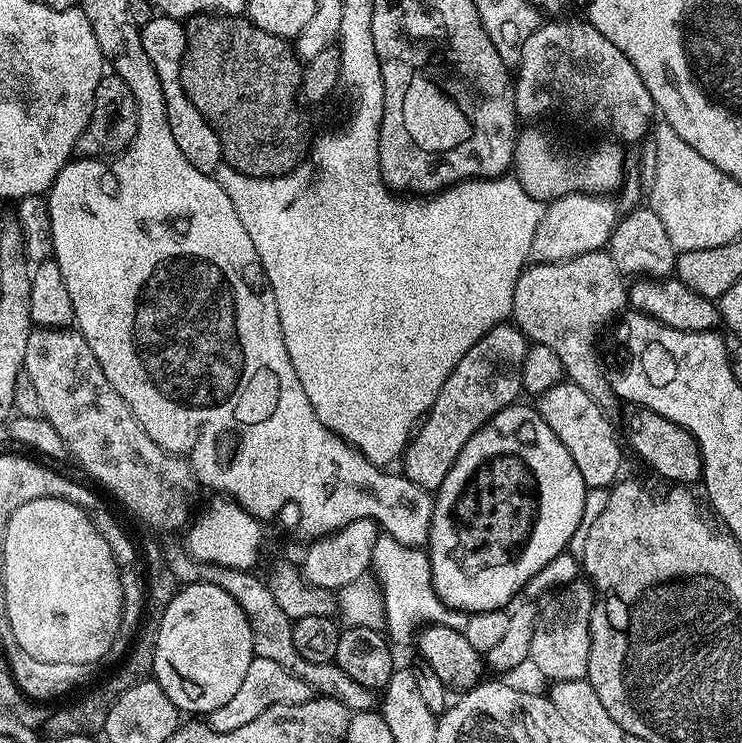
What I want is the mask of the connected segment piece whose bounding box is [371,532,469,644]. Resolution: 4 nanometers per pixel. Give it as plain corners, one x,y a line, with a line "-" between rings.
382,532
377,535
371,558
371,569
384,600
385,631
393,643
411,643
417,630
429,624
464,631
469,613
450,608
438,598
432,582
432,568
423,549
405,548
395,535

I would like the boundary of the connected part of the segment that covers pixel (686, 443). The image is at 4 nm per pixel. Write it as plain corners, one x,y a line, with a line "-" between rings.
632,406
627,410
629,412
624,416
624,428
622,424
622,436
627,447
629,444
644,463
649,464
662,479
668,480
664,482
676,486
692,486
695,480
697,483
701,479
700,448
689,432
649,408

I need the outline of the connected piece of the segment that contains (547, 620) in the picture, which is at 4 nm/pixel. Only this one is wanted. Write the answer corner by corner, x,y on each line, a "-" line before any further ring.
577,578
565,588
553,591
543,601
545,604
539,605
528,658
531,667
536,667
548,682
583,680
587,677
590,662
590,614
595,601
596,594
591,583
587,579

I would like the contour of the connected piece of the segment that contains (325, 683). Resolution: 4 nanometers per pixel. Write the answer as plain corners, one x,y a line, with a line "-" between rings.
174,556
169,559
169,564
179,583
216,585
230,594
238,606
242,606
242,614
246,614
246,622
250,622
250,634
254,642
253,656
270,658
270,662
278,662
278,666
284,666
286,670
290,670
290,674
302,678
319,695
330,696
342,702
342,706
346,706
349,713
370,712
377,707
377,693
373,689
364,688
358,682
354,682
354,678
350,678
350,674
346,674
346,670
339,668
336,663
311,664
300,657
298,650
294,650
294,634
292,633
294,621
284,613
282,606
278,606
267,583
254,575
256,573
199,562
191,556
183,557
175,558

